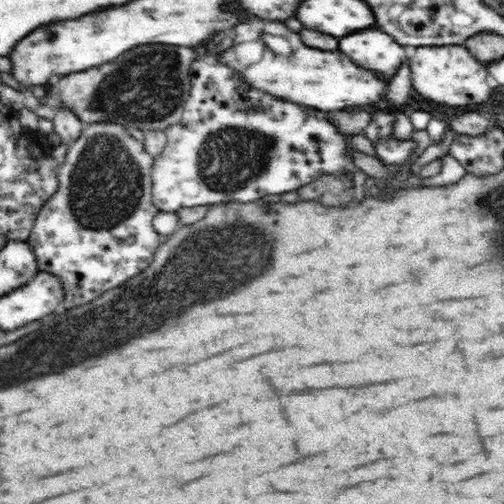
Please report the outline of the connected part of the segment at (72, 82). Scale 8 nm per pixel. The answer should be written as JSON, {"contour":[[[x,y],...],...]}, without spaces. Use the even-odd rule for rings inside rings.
{"contour":[[[166,44],[142,45],[127,50],[111,62],[60,75],[58,82],[44,84],[45,92],[38,100],[56,111],[63,108],[71,112],[84,124],[114,121],[144,132],[165,131],[172,125],[181,124],[183,106],[190,90],[189,64],[188,48]],[[174,64],[178,66],[178,73],[172,70]]]}

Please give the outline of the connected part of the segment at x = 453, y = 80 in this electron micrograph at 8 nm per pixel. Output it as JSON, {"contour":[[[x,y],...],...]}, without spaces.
{"contour":[[[462,45],[448,46],[424,46],[414,48],[410,67],[412,67],[412,86],[414,90],[424,96],[426,100],[432,100],[436,104],[444,106],[468,106],[488,100],[490,96],[490,84],[488,73],[483,62],[476,60],[470,51]]]}

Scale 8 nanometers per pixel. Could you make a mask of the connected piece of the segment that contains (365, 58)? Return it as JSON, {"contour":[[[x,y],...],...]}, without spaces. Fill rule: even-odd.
{"contour":[[[366,26],[354,30],[342,38],[338,38],[338,48],[358,62],[366,62],[366,66],[378,66],[378,70],[396,70],[402,62],[404,48],[394,40],[388,31]]]}

